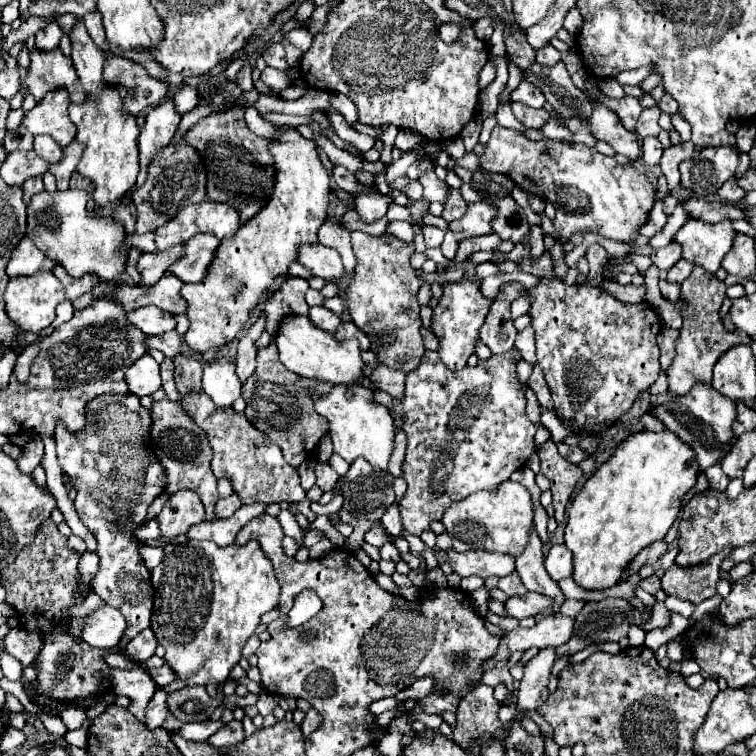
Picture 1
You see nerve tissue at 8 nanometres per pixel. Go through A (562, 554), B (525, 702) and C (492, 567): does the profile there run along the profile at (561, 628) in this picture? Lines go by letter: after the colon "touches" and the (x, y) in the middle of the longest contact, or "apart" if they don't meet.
A: apart
B: touches (547, 647)
C: apart

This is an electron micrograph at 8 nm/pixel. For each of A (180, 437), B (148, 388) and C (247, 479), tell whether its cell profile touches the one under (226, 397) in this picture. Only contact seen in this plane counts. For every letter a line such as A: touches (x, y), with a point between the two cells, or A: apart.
A: apart
B: apart
C: touches (213, 401)

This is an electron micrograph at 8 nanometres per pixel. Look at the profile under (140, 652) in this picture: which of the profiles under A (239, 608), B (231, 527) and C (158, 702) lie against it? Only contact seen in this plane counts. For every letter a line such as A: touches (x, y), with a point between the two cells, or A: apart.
A: touches (154, 634)
B: apart
C: apart

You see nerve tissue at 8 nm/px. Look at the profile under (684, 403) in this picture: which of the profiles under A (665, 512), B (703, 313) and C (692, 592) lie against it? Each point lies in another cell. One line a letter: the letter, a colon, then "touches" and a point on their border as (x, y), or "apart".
A: touches (687, 445)
B: touches (689, 390)
C: apart

